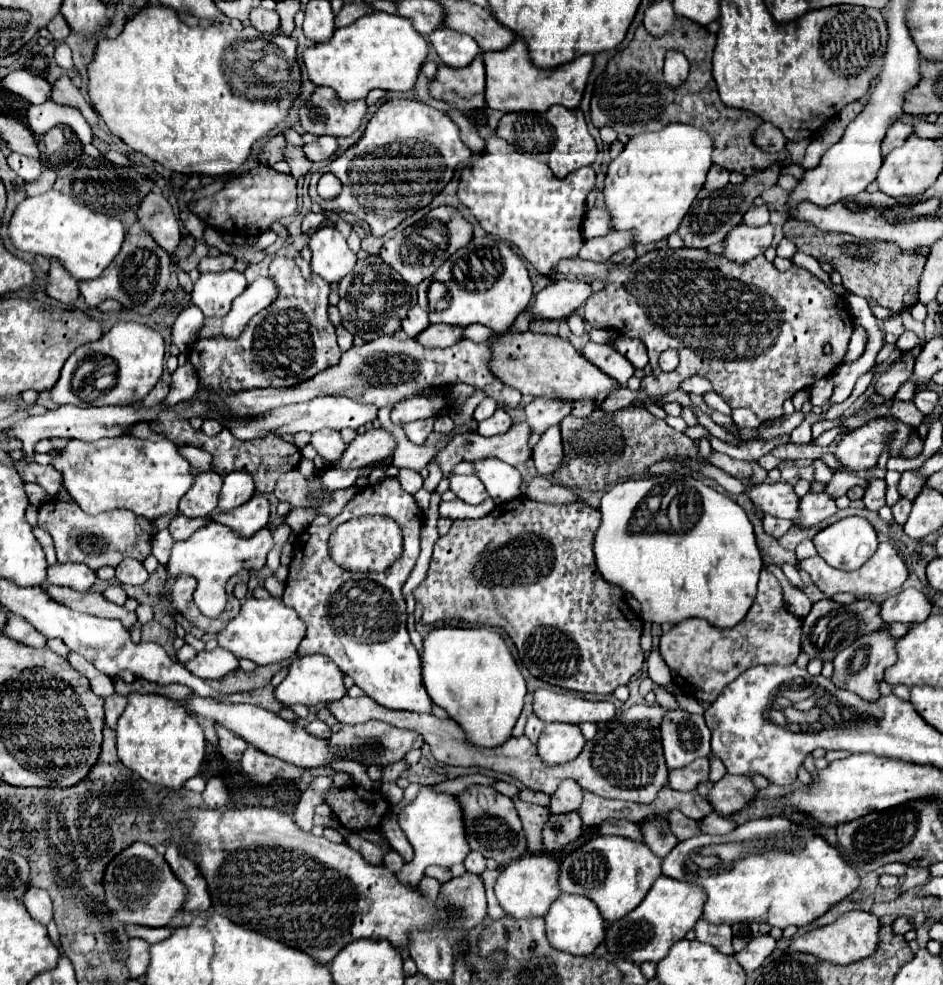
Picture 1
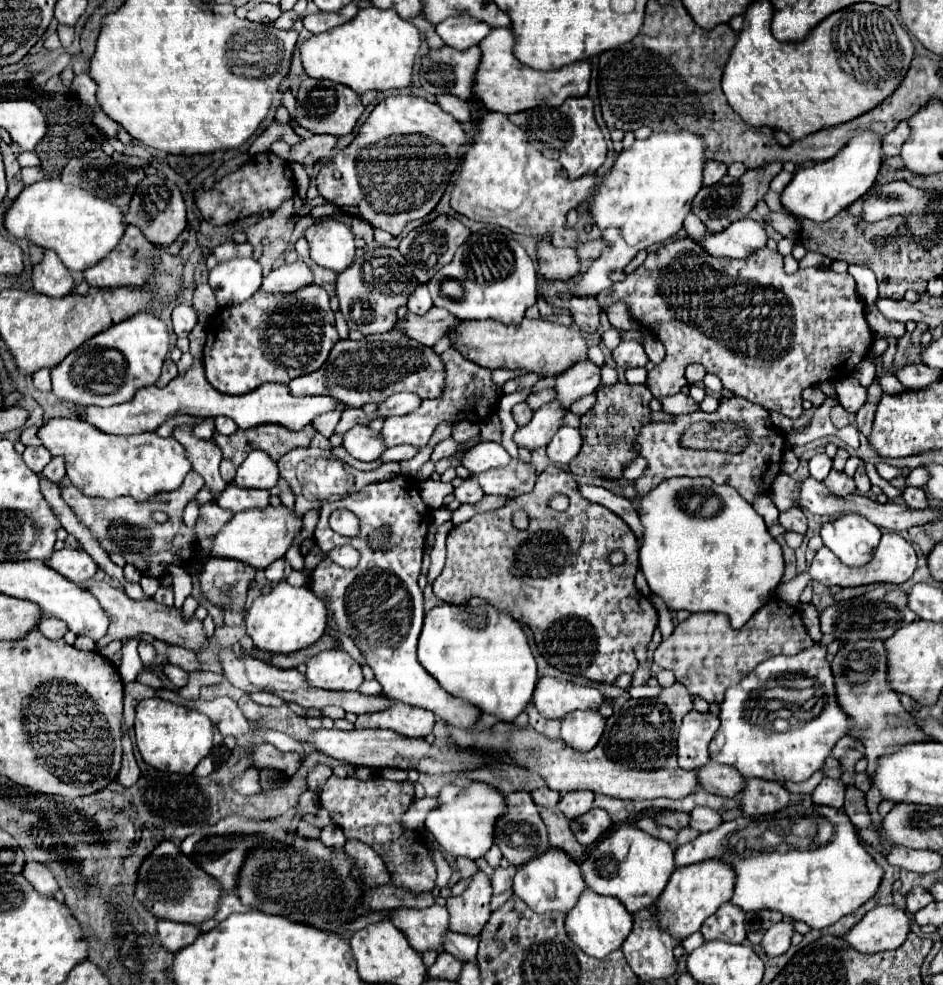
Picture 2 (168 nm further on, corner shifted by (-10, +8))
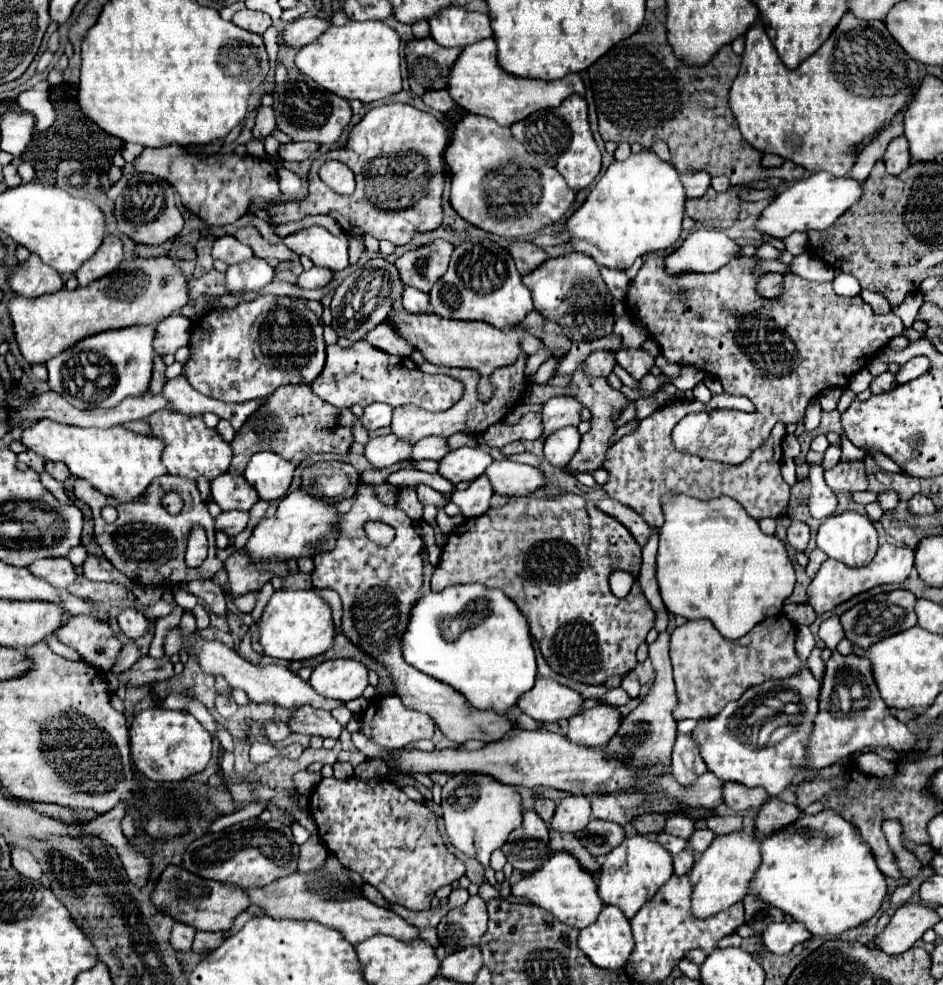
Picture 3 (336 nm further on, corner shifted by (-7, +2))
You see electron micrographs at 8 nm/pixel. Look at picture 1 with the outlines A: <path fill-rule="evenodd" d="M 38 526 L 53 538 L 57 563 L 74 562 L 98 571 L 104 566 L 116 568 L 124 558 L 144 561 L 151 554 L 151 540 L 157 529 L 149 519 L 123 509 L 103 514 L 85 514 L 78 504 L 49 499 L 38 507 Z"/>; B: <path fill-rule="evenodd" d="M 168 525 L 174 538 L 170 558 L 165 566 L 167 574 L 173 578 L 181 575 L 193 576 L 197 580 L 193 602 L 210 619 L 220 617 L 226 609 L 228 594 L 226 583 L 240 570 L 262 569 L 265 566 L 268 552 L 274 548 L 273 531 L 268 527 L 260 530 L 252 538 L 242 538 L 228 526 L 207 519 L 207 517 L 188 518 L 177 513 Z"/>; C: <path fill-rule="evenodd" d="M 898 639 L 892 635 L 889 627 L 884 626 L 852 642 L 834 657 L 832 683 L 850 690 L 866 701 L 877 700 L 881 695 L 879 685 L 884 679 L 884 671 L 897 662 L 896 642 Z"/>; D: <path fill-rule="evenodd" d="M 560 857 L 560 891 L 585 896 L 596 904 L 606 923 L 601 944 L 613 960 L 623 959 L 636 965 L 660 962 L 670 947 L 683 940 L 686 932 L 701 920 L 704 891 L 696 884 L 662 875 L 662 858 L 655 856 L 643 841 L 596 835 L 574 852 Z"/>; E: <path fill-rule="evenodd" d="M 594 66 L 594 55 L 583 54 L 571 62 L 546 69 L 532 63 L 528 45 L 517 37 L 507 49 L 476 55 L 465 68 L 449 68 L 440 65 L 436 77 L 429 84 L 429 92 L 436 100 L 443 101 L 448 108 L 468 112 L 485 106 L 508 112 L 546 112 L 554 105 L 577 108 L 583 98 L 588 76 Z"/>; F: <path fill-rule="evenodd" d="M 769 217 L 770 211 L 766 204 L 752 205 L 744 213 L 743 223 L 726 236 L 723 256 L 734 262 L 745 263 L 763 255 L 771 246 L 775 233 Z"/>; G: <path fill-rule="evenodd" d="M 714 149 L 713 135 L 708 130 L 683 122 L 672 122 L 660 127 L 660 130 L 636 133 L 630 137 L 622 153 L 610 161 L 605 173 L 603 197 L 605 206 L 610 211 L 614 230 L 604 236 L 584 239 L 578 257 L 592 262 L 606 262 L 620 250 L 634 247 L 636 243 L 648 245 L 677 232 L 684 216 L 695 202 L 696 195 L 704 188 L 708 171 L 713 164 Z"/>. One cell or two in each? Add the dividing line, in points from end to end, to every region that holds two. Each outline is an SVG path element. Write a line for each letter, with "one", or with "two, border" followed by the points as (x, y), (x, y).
A: one
B: two, border (211, 521), (196, 529), (185, 539), (174, 541)
C: one
D: two, border (661, 875), (651, 884), (643, 898), (630, 911), (606, 924)
E: two, border (483, 53), (482, 59), (485, 73), (484, 98), (486, 105)
F: two, border (769, 221), (755, 226), (748, 226), (743, 223)
G: two, border (614, 230), (628, 229), (632, 233), (635, 243)

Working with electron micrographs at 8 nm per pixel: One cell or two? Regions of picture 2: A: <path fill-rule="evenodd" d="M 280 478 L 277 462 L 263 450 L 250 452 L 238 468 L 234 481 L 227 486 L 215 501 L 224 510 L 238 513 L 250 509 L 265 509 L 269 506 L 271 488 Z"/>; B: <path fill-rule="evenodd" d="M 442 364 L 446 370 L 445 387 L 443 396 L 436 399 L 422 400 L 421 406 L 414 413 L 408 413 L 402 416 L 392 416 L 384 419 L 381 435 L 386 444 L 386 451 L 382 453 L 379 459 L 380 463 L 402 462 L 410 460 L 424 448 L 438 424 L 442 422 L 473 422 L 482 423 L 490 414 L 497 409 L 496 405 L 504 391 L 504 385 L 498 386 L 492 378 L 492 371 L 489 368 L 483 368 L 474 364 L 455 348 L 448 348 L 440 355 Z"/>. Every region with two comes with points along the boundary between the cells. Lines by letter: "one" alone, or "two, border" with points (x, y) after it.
A: two, border (234, 481), (243, 488), (263, 488), (269, 490)
B: two, border (387, 447), (405, 443), (420, 448)

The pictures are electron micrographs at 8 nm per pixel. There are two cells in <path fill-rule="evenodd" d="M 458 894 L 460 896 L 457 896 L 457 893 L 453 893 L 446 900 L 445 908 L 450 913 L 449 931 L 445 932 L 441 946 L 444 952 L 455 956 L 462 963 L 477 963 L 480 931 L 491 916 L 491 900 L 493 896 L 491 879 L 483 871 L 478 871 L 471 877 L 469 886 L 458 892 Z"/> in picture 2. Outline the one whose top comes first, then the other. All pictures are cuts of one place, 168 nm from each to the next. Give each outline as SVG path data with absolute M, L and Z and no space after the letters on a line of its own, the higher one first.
M478 871L471 877L469 886L458 894L460 896L453 893L445 904L450 913L449 931L479 936L491 916L491 879L483 871Z
M445 932L441 944L443 951L455 956L462 963L477 963L477 952L479 948L479 936L457 934L457 932Z

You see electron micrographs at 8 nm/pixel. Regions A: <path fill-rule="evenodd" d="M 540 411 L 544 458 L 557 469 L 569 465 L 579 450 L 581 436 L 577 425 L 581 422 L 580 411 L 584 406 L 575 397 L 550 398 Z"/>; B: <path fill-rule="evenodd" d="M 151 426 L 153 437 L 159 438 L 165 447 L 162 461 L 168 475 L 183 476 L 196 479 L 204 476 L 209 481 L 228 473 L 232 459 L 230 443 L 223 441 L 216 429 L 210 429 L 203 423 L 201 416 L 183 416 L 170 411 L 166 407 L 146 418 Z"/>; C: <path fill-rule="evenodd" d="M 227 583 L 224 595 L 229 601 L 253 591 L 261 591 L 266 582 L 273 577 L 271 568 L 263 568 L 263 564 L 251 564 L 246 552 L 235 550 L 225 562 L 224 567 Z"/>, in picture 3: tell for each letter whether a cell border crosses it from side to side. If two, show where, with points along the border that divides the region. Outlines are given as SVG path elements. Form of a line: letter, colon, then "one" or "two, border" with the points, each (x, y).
A: two, border (576, 427), (574, 425), (561, 427), (544, 439)
B: one
C: one

